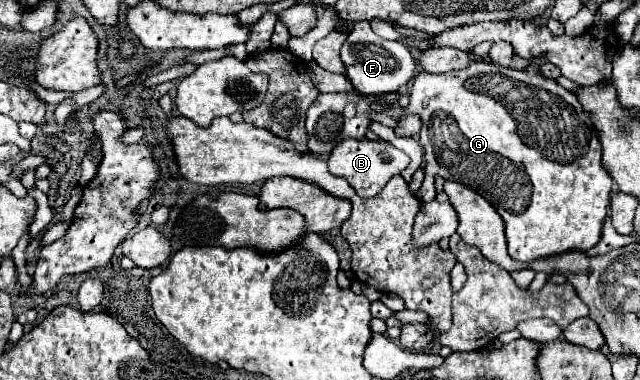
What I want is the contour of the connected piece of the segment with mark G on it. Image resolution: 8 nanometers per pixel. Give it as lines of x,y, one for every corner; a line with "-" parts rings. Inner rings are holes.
543,60
531,64
527,70
511,70
497,64
471,62
459,72
421,72
413,80
409,108
403,110
398,104
392,104
382,111
395,118
415,112
423,120
421,146
425,150
425,180
417,198
421,202
435,200
435,176
461,182
479,192
497,208
505,222
509,256
523,264
571,250
585,252
597,246
613,188
613,180
601,164
601,142
589,114
577,96
539,74
541,64
-
473,78
477,78
477,92
467,88
467,80

